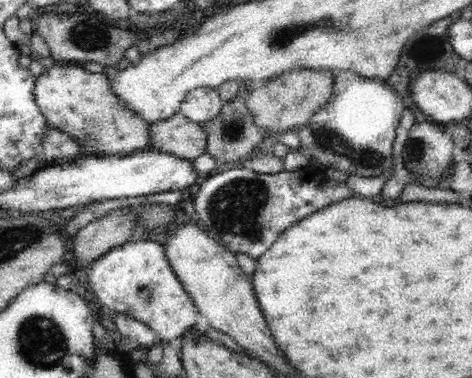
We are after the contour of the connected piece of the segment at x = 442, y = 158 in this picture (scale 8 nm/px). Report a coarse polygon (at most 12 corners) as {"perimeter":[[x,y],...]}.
{"perimeter":[[415,122],[400,161],[434,188],[450,172],[454,139]]}

